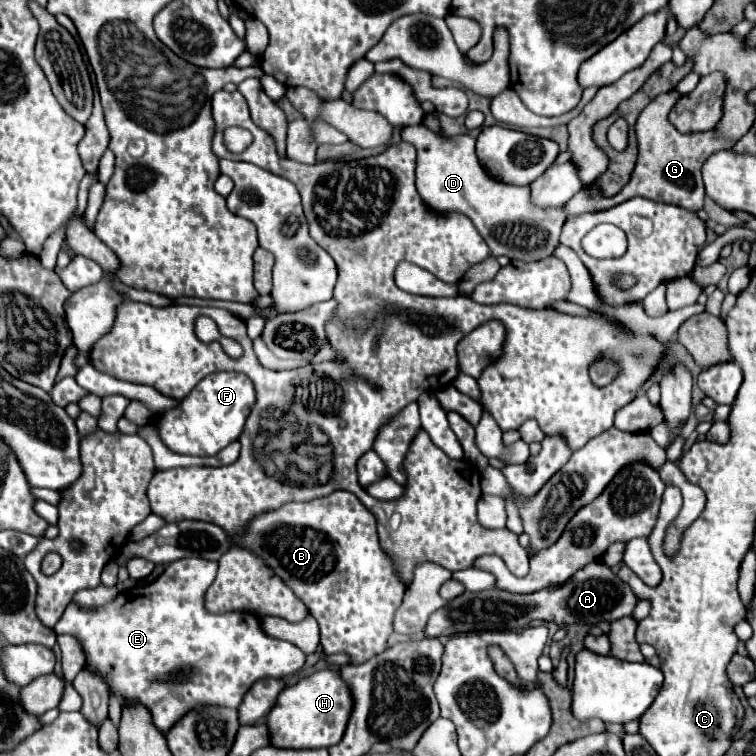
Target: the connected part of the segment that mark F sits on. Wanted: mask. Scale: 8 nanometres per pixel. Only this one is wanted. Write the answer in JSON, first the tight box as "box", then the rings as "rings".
{"box":[152,372,256,456],"rings":[[[214,372],[172,410],[156,414],[152,424],[158,430],[160,440],[176,454],[190,456],[212,456],[226,444],[238,440],[252,404],[256,402],[254,384],[246,374],[240,372]]]}

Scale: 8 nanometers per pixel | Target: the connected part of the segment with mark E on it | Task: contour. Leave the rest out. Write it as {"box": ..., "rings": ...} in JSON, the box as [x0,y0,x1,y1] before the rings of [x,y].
{"box":[54,556,306,734],"rings":[[[198,556],[176,560],[168,564],[150,584],[120,592],[110,604],[96,608],[82,608],[76,602],[68,604],[54,630],[58,634],[76,636],[86,650],[86,668],[100,672],[116,696],[148,706],[152,720],[162,734],[166,734],[168,728],[172,728],[172,724],[194,706],[222,704],[228,708],[238,708],[244,694],[256,680],[294,674],[304,666],[306,656],[294,644],[266,636],[254,614],[210,614],[204,608],[204,594],[214,582],[216,570],[218,562]]]}

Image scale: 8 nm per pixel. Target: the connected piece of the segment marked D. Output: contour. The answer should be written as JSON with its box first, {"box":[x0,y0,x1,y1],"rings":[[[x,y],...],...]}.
{"box":[401,124,566,296],"rings":[[[420,124],[403,127],[401,139],[416,146],[416,188],[418,188],[420,196],[424,198],[424,202],[428,206],[432,206],[432,210],[438,210],[438,212],[462,212],[462,214],[466,214],[470,220],[474,220],[474,226],[478,228],[478,232],[482,234],[482,238],[486,240],[486,244],[492,250],[492,256],[488,260],[472,266],[466,272],[464,280],[460,282],[460,294],[470,296],[472,288],[476,284],[492,280],[496,274],[496,268],[498,268],[498,262],[496,262],[498,256],[508,256],[510,260],[522,260],[522,262],[536,262],[536,260],[544,260],[544,258],[552,256],[554,248],[558,246],[558,236],[560,236],[562,224],[566,222],[564,206],[540,208],[540,206],[532,204],[532,200],[530,200],[530,186],[508,186],[506,182],[492,178],[486,172],[486,168],[478,162],[476,140],[468,134],[437,136],[424,124]]]}

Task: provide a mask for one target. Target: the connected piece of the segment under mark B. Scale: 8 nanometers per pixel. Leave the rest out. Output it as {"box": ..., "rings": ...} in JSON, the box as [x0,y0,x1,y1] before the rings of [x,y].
{"box":[240,492,404,664],"rings":[[[334,492],[334,494],[328,494],[324,498],[316,498],[316,500],[310,500],[310,502],[290,502],[290,504],[284,504],[282,508],[278,508],[276,512],[268,512],[268,514],[260,514],[260,518],[256,516],[246,532],[242,534],[240,538],[242,546],[248,548],[250,552],[258,554],[270,568],[276,576],[280,576],[284,580],[284,584],[288,584],[288,588],[292,588],[292,592],[310,608],[310,614],[318,620],[320,624],[320,644],[324,648],[326,654],[338,654],[338,652],[346,652],[352,656],[352,664],[360,664],[360,662],[366,662],[370,660],[372,656],[378,656],[386,650],[386,642],[388,642],[388,636],[392,634],[392,620],[394,620],[394,612],[398,610],[398,606],[402,604],[402,596],[404,596],[404,586],[400,584],[400,580],[396,578],[396,572],[394,572],[394,566],[392,566],[392,560],[388,560],[388,556],[384,556],[384,550],[380,548],[378,544],[378,536],[376,536],[376,518],[368,512],[368,508],[364,508],[364,504],[360,504],[360,500],[356,500],[356,496],[352,496],[352,492]]]}

